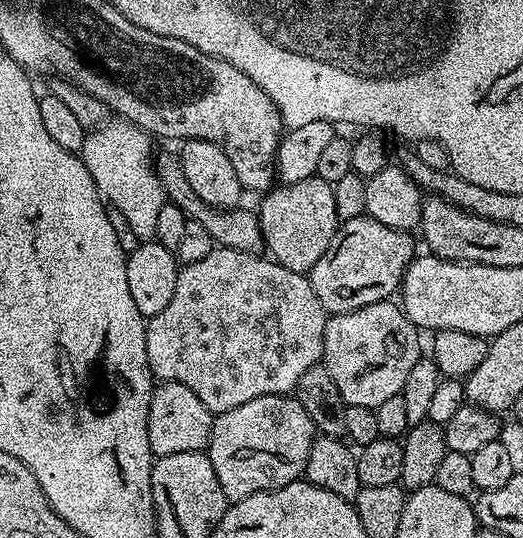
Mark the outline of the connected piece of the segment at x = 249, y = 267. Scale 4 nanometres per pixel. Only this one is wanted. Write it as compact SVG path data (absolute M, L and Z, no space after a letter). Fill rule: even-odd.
M215 246L208 257L179 270L172 301L160 313L149 316L148 365L155 380L188 385L208 410L219 415L256 397L290 395L300 377L320 363L327 318L306 275L284 269L261 254Z

